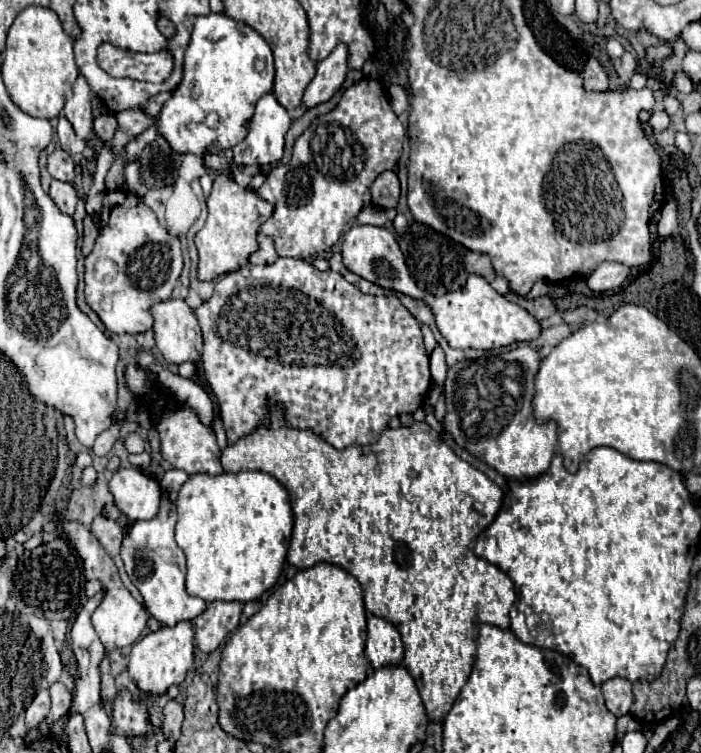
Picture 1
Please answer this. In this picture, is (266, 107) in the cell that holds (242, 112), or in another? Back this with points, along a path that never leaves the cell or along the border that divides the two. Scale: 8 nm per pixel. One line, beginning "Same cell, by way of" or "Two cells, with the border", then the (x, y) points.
Two cells, with the border (237, 148), (239, 144), (249, 135), (248, 124), (254, 118), (256, 103), (262, 98), (262, 95), (273, 92)

